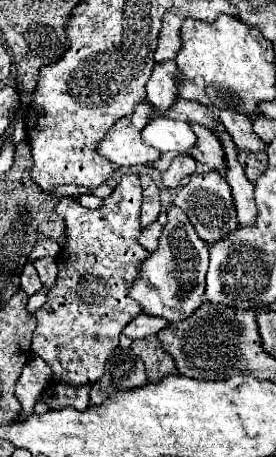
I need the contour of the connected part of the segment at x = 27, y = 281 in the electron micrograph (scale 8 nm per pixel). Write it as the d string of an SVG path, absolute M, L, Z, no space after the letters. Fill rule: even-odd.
M26 263L24 271L22 271L22 275L20 275L20 287L22 287L22 291L28 293L28 295L34 295L34 293L42 287L42 283L40 283L40 279L38 279L36 269L32 267L32 263Z

